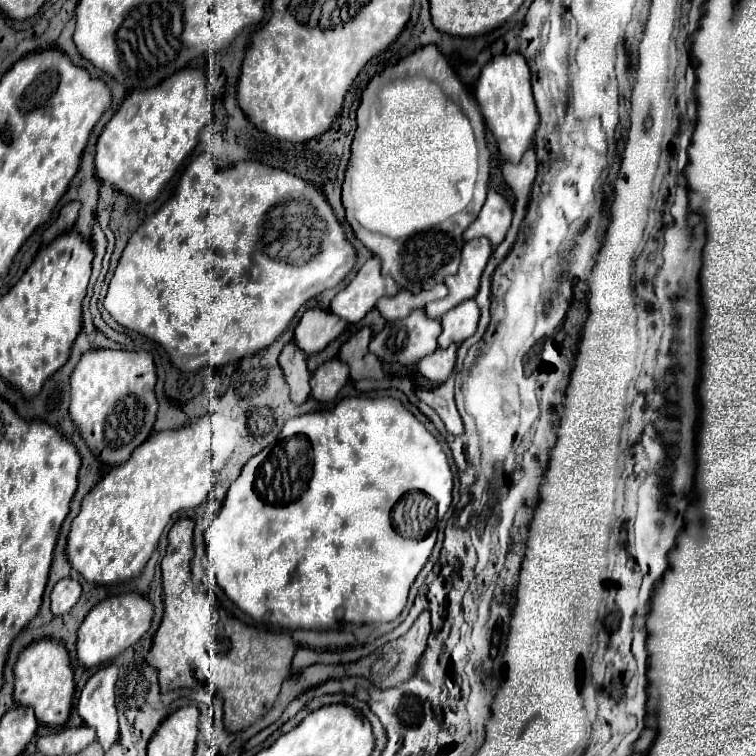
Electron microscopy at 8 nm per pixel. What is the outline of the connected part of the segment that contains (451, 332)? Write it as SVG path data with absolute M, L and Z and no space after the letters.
M467 299L457 307L453 307L451 311L447 311L441 319L443 333L439 335L439 347L449 347L451 343L459 345L465 339L469 339L477 331L479 315L481 311L475 299Z

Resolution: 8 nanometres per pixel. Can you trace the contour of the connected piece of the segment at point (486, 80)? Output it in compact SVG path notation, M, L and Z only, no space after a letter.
M513 51L513 53L503 53L503 55L493 57L479 75L475 97L485 117L487 129L497 139L501 157L505 161L519 163L527 147L533 145L535 131L539 127L539 113L535 109L533 91L531 91L531 73L523 55Z

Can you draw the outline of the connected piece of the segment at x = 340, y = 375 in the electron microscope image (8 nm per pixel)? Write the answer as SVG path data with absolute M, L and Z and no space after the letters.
M331 359L323 363L311 379L311 395L317 401L333 401L337 393L343 389L343 385L349 379L349 367L347 363L339 359Z

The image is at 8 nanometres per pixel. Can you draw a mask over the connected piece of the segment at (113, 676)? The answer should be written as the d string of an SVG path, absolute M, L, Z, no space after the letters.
M117 665L99 669L85 683L77 711L83 717L85 725L97 731L97 741L103 749L109 749L119 741L119 721L115 709L115 683L117 683Z

